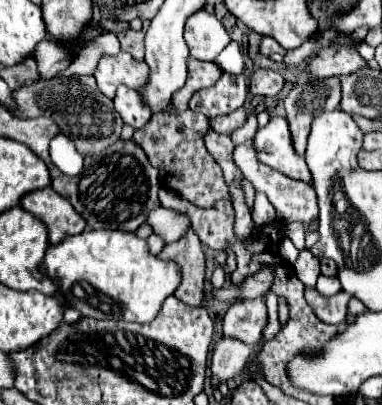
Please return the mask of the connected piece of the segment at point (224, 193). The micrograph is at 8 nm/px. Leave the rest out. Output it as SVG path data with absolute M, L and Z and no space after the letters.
M185 110L175 116L167 112L157 112L153 114L151 122L145 128L135 130L133 134L133 140L139 142L151 166L159 170L161 186L173 190L181 198L201 208L209 208L217 200L229 198L229 188L223 180L223 172L219 170L219 164L211 158L203 142L207 130L209 130L209 122L203 114Z

